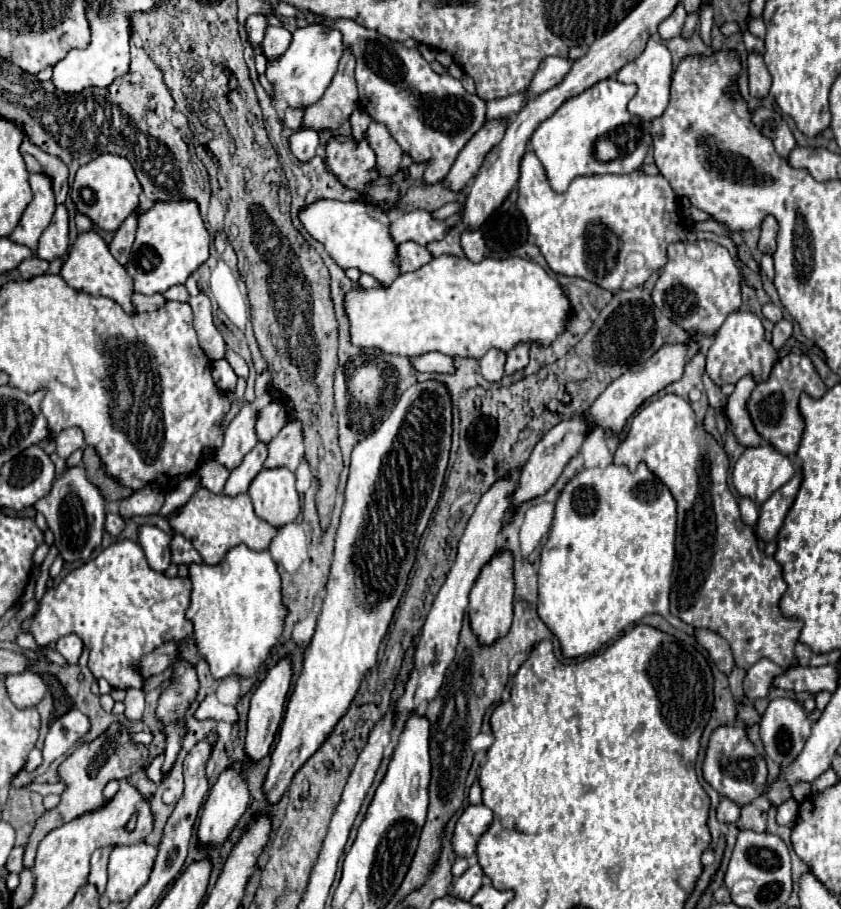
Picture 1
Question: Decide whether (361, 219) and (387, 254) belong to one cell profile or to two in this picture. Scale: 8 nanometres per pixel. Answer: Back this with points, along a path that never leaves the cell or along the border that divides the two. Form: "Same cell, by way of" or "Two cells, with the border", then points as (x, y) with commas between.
Same cell, by way of (370, 240)

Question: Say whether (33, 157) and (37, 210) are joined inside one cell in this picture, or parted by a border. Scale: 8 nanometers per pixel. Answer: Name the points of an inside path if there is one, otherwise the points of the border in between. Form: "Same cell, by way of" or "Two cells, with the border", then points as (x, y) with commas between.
Two cells, with the border (31, 174), (45, 173), (47, 176), (51, 177), (51, 180), (53, 180), (53, 190), (55, 193), (55, 200), (57, 205)

